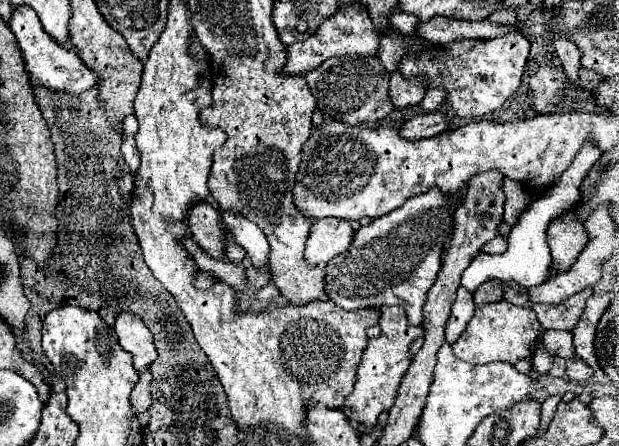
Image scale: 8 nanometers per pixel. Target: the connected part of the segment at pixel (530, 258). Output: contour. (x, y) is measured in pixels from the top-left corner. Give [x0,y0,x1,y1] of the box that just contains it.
[461,141,601,291]

